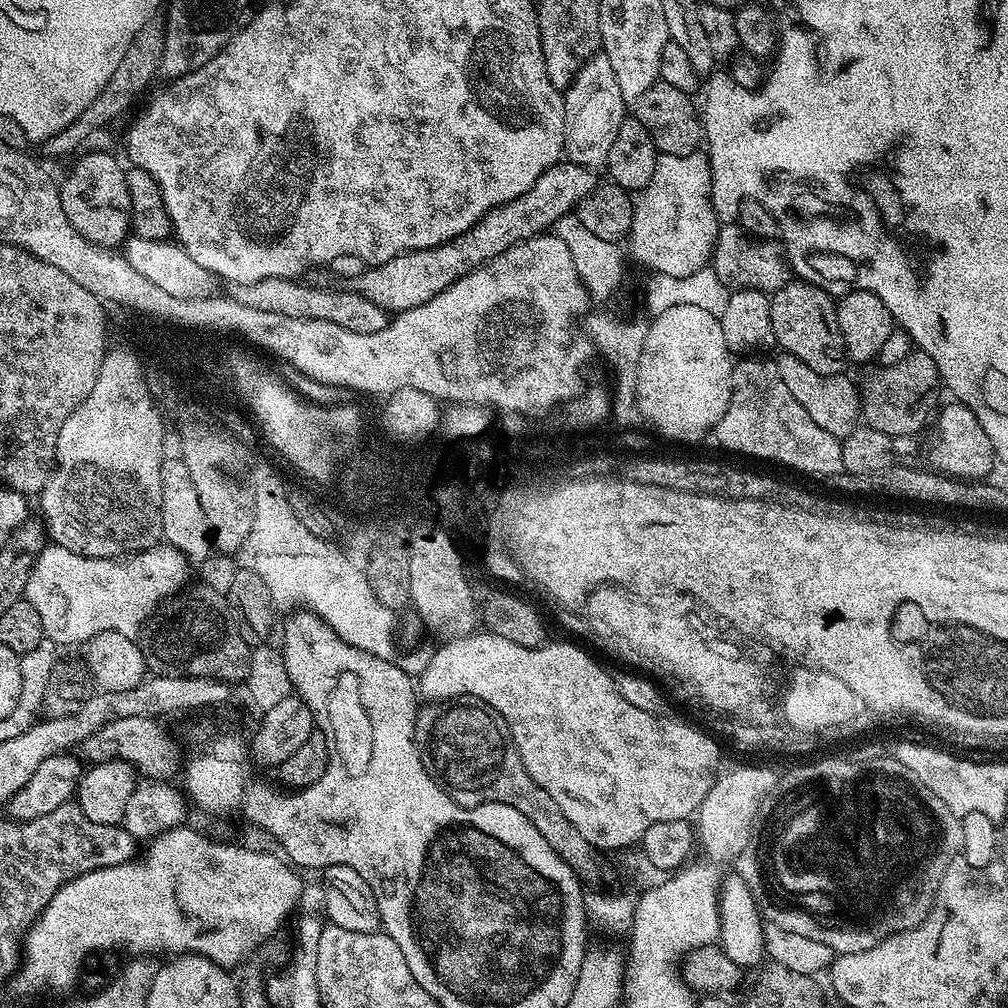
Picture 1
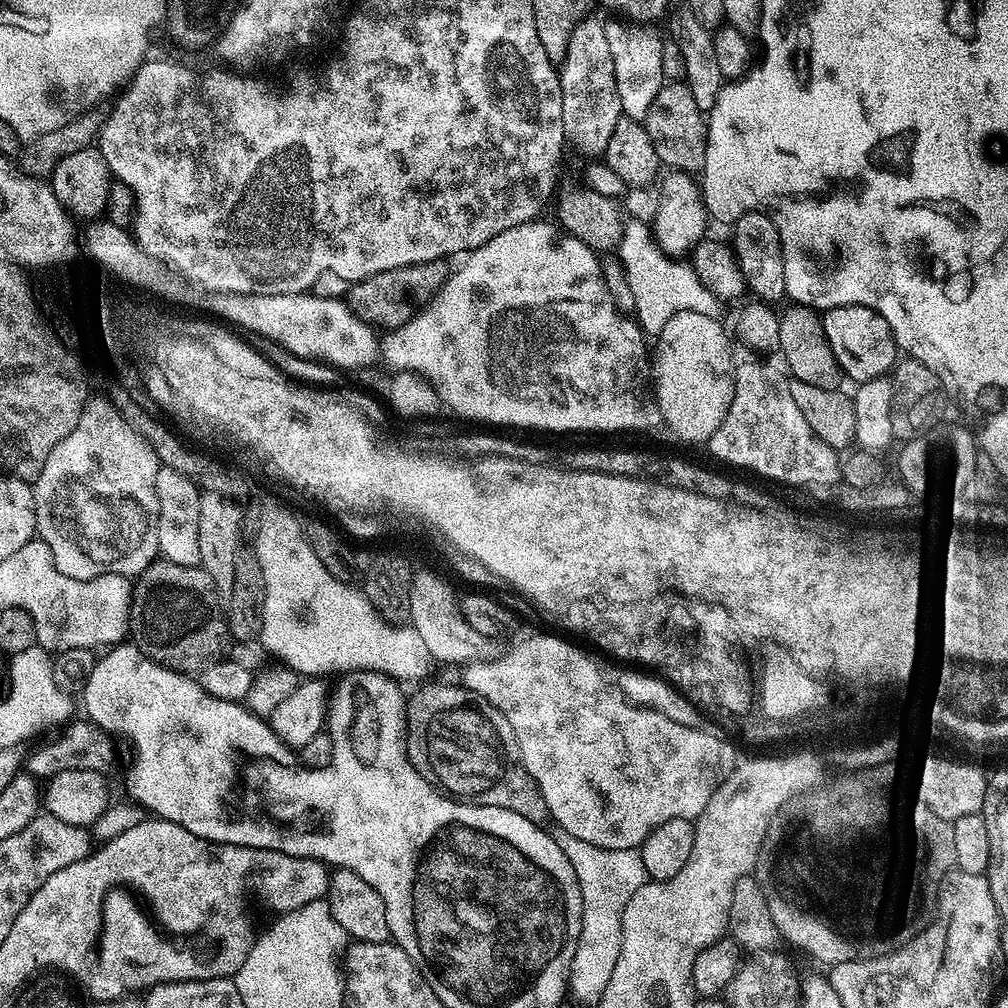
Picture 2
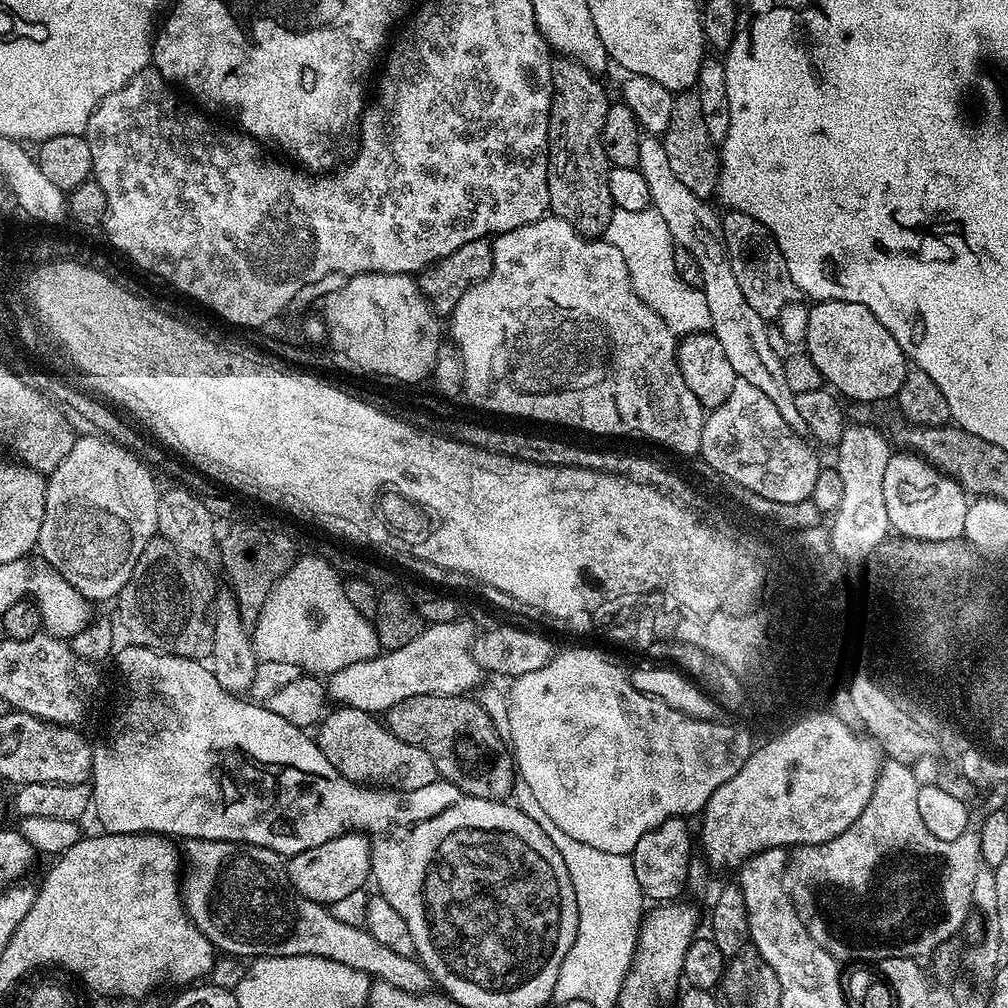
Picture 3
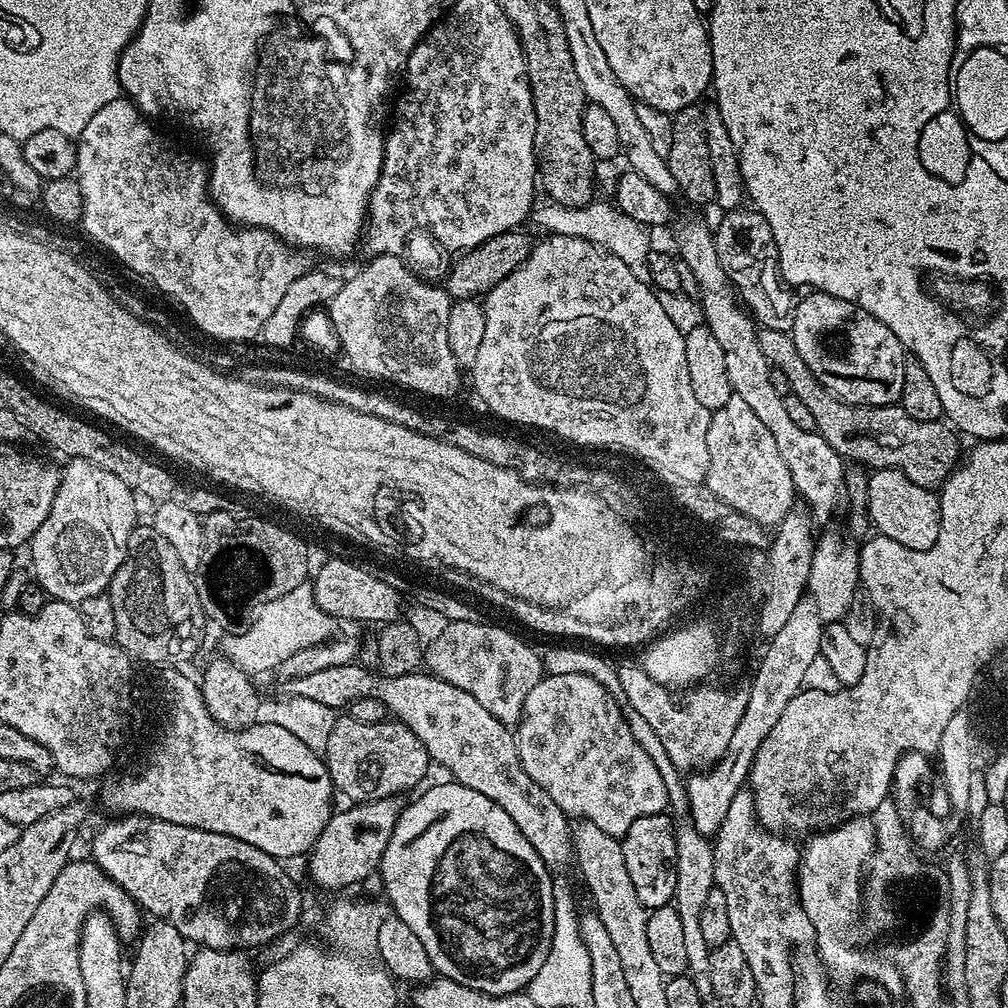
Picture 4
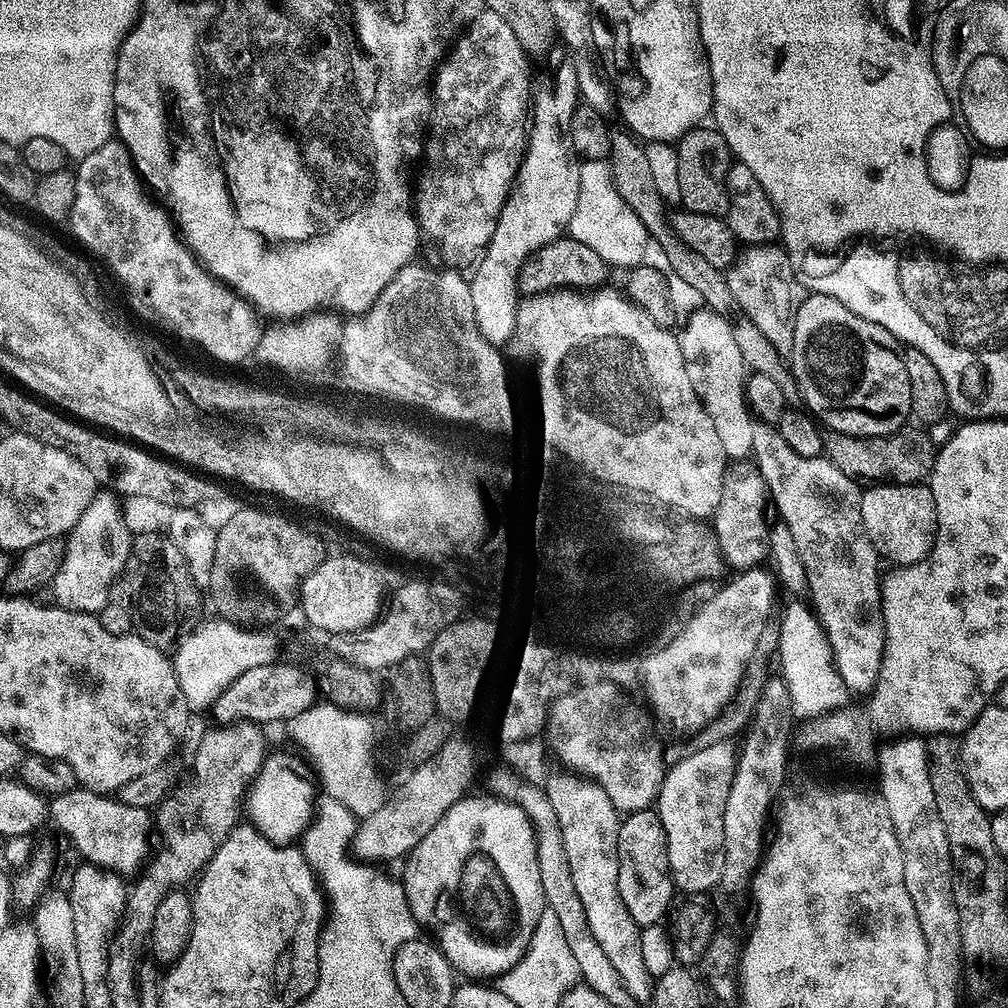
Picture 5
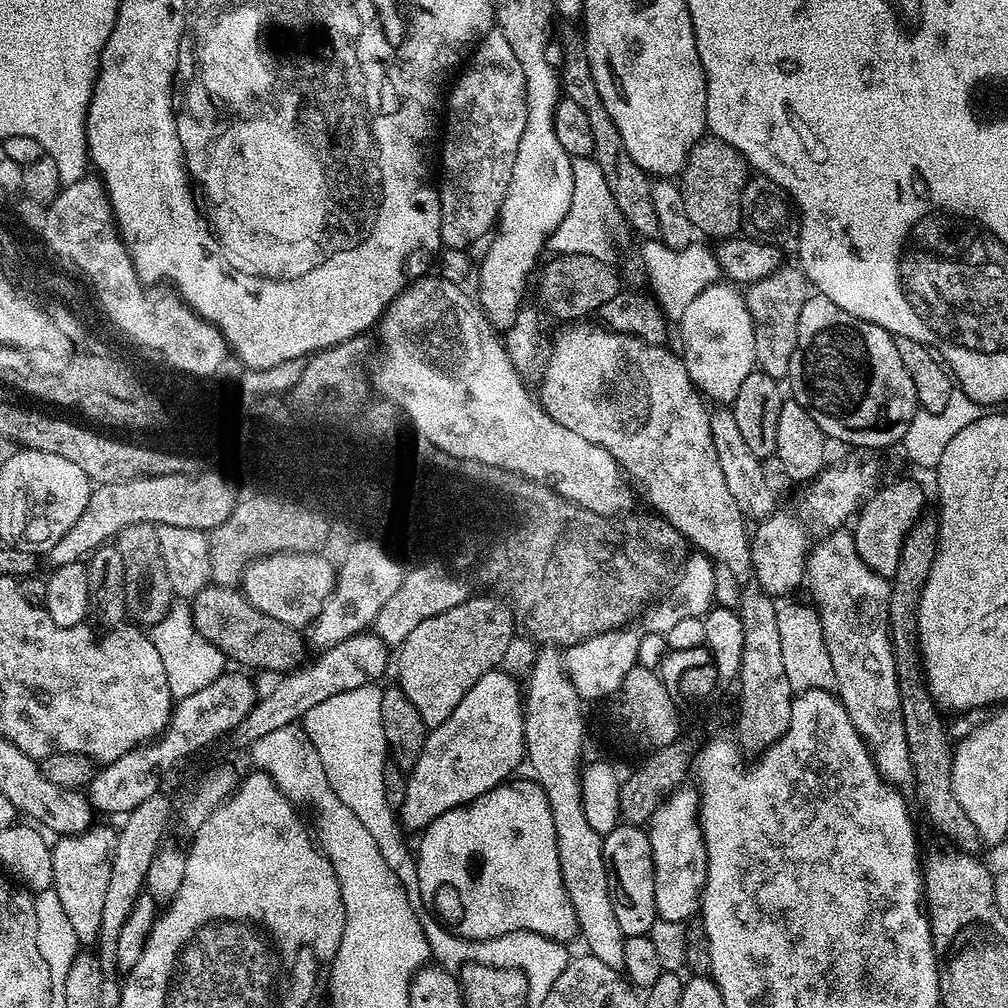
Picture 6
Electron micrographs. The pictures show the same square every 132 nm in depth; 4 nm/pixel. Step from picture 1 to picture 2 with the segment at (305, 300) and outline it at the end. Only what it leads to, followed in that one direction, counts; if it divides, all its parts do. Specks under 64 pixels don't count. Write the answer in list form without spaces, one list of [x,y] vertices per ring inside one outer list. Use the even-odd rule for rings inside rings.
[[[431,260],[410,266],[398,266],[394,270],[382,270],[351,285],[350,302],[361,316],[375,323],[385,324],[385,329],[400,328],[410,318],[423,312],[439,294],[450,275],[449,261]]]

